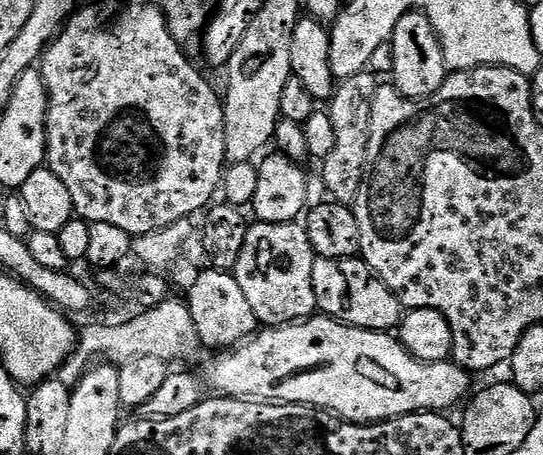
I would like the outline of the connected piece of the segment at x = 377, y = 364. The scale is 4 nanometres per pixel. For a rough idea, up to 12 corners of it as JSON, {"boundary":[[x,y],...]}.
{"boundary":[[326,316],[208,364],[229,398],[370,424],[472,393],[454,360]]}

